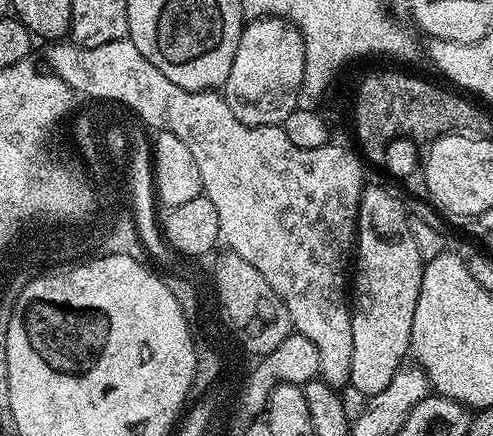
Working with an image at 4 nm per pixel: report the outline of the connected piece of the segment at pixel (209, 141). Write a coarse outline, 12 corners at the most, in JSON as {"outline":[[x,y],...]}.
{"outline":[[129,38],[47,64],[188,145],[221,242],[352,369],[363,160],[245,127]]}

